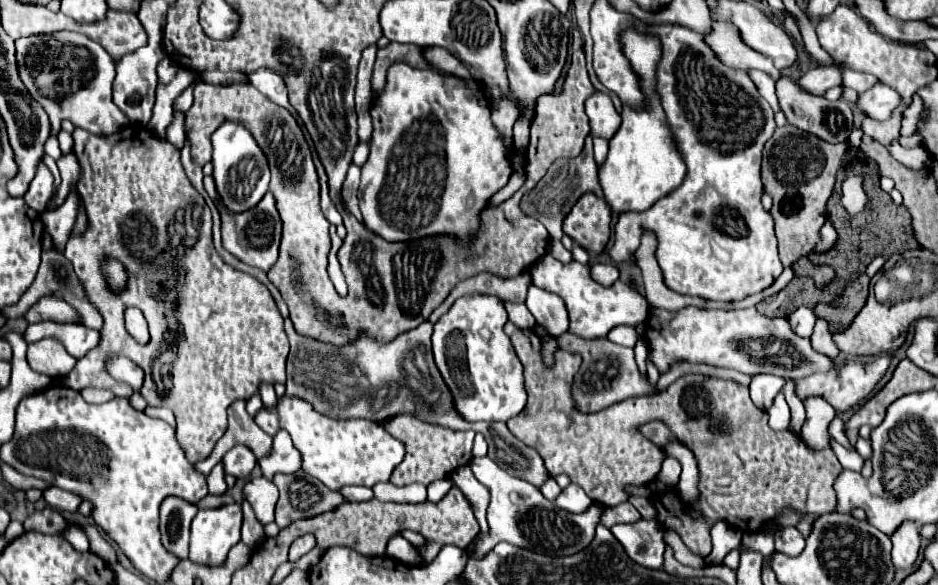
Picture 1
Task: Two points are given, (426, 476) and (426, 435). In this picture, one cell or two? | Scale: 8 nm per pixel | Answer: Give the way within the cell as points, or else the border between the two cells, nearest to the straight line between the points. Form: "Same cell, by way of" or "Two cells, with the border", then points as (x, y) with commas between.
Same cell, by way of (436, 466)

